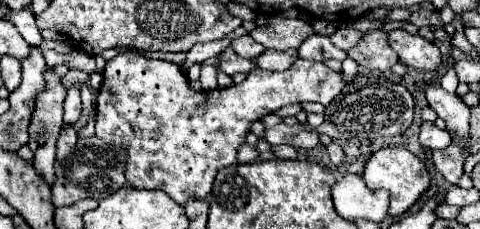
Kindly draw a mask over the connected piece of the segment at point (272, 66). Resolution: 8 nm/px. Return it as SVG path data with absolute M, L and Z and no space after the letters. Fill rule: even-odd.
M264 50L258 58L254 58L256 68L268 70L268 72L282 72L288 70L298 58L298 52L288 50L288 52L274 52L274 50Z

